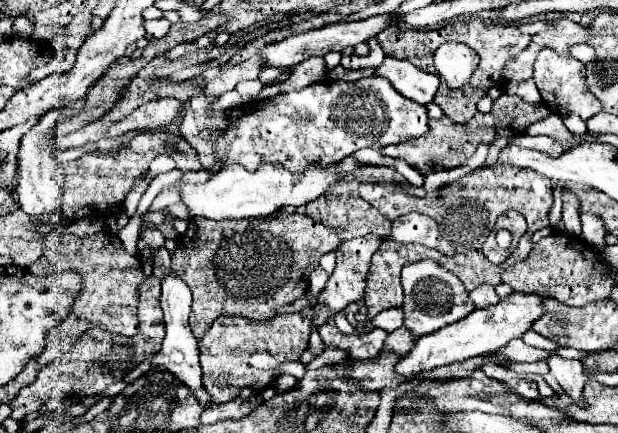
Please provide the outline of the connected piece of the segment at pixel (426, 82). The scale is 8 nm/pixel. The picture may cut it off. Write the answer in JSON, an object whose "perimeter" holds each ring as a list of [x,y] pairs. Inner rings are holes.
{"perimeter":[[[394,57],[384,59],[384,63],[378,67],[378,75],[390,79],[398,93],[420,105],[428,105],[434,99],[436,89],[440,85],[438,75],[426,73],[414,67],[410,61],[402,61]]]}

